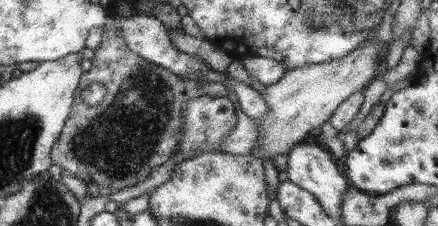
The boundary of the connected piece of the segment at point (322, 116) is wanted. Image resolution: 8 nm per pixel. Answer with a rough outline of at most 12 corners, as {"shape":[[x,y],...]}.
{"shape":[[384,45],[286,70],[254,120],[264,159],[288,153],[367,87]]}

